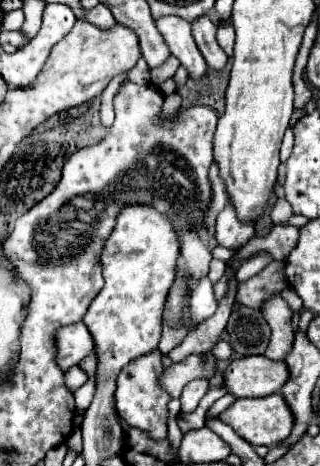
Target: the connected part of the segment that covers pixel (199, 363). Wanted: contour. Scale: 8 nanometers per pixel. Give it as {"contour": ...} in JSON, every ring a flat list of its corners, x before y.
{"contour":[[190,354,182,362,172,364,172,368,166,368,162,374,162,386,170,392,172,398,178,398,184,384,196,378,210,380,216,374,216,356,208,354,206,360,202,360,200,354]]}

